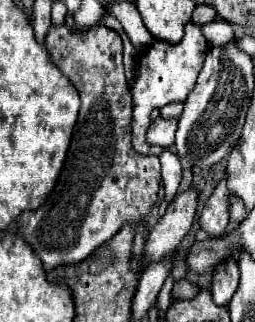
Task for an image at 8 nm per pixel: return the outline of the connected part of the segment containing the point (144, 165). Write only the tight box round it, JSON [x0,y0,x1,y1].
[17,25,161,271]

